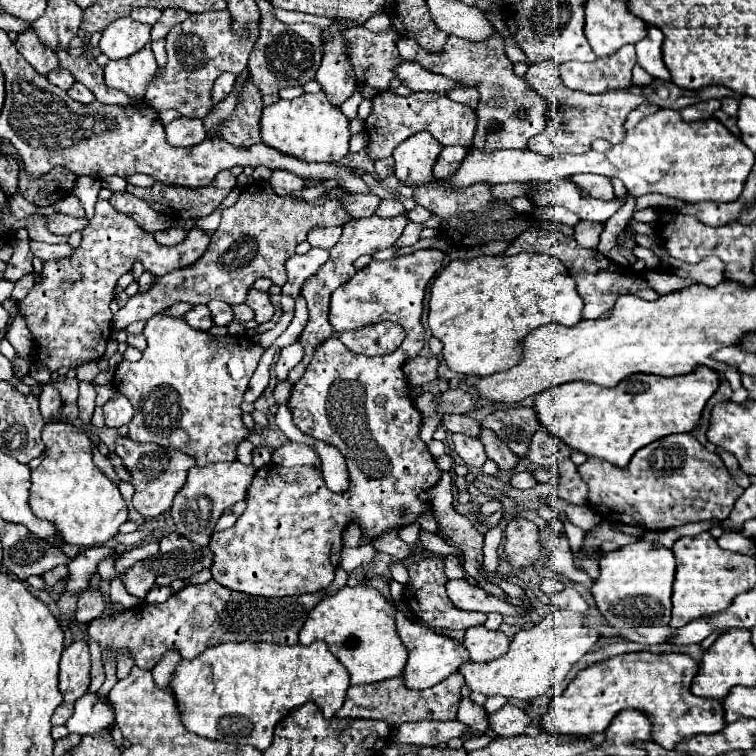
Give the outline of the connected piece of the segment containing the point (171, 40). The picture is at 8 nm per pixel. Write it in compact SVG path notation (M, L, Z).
M227 10L193 14L165 36L167 64L159 68L147 84L145 102L155 110L175 108L187 118L205 118L213 108L211 88L215 78L223 72L243 72L255 40L257 32L251 32L251 40L239 40L239 36L231 32L231 16Z

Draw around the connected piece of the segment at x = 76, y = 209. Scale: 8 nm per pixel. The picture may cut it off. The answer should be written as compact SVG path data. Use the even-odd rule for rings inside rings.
M71 194L71 196L65 196L61 200L57 200L55 204L55 210L61 212L61 214L67 214L67 216L73 216L73 218L83 218L85 216L85 210L81 208L79 200Z

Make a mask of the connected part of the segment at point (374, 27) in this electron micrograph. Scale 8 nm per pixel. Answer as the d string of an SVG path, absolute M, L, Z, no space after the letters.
M377 12L363 26L367 26L367 30L371 30L371 32L383 32L383 30L391 30L391 20L385 12Z

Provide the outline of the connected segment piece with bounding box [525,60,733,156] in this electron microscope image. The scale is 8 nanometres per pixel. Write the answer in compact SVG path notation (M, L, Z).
M551 60L545 62L537 62L531 64L525 80L543 94L543 98L547 98L549 102L555 102L559 106L557 114L549 112L547 114L547 126L541 134L533 136L527 144L527 148L531 152L537 152L541 156L549 156L549 154L563 154L563 152L587 152L591 142L595 138L605 138L611 144L619 144L619 140L623 140L626 130L624 129L625 118L631 110L635 110L637 106L649 102L649 104L657 104L659 108L671 108L671 110L681 110L689 104L697 104L701 100L711 100L717 98L721 100L723 96L733 94L729 88L723 86L707 86L701 90L685 90L675 86L673 82L665 82L665 80L653 80L649 86L629 86L629 88L615 88L615 90L607 90L603 94L585 94L579 90L571 90L567 86L563 86L563 80L559 76L559 68L555 64L551 64Z

